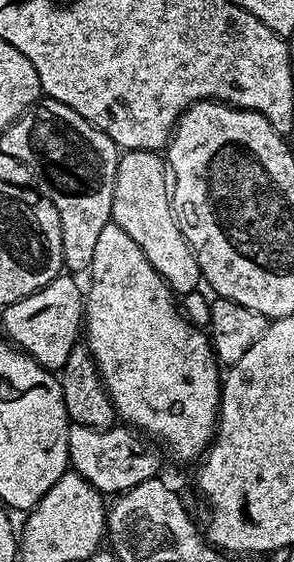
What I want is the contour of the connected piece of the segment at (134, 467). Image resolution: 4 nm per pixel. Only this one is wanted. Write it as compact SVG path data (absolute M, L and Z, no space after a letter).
M73 424L69 429L69 463L72 471L87 478L87 482L91 482L91 486L98 488L102 494L120 494L139 486L139 482L154 479L161 468L161 456L156 450L144 435L128 426L95 430Z

